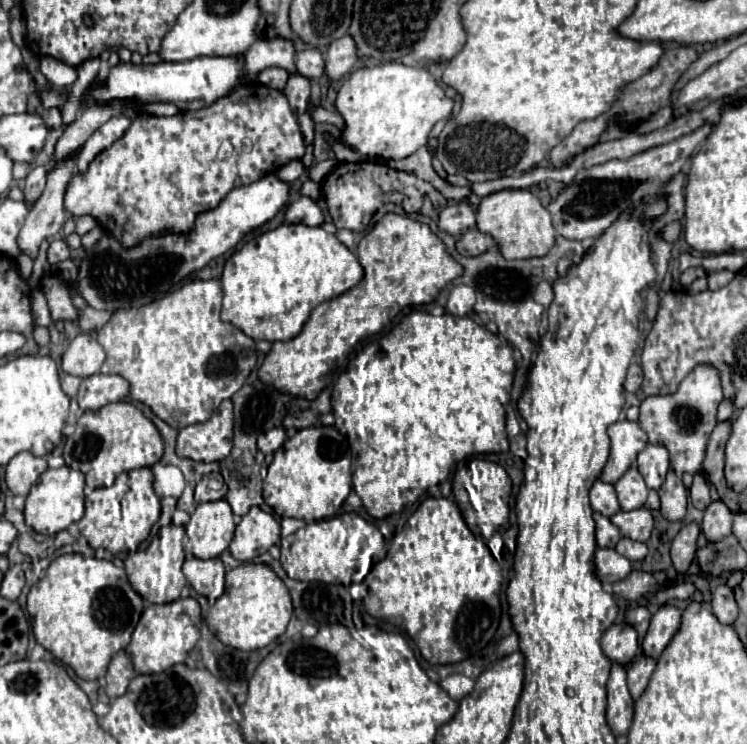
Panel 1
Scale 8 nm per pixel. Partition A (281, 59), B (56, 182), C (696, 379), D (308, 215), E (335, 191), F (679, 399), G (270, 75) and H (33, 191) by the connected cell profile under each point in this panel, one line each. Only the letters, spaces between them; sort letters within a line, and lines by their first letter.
A
B
C F
D
E
G
H

